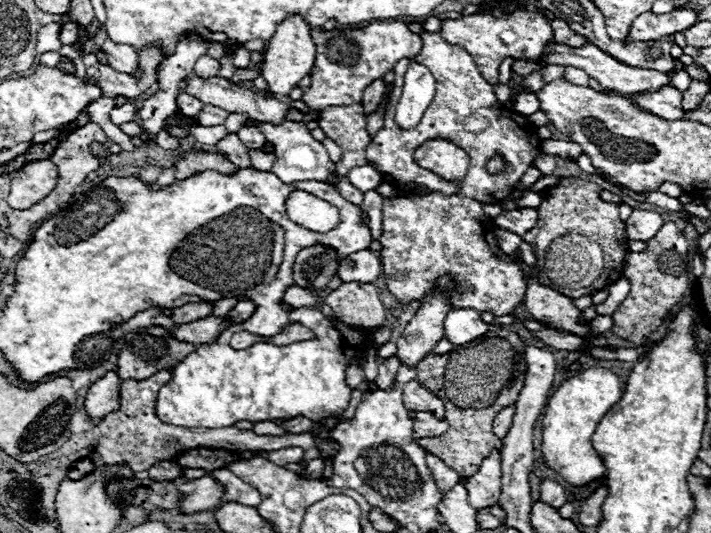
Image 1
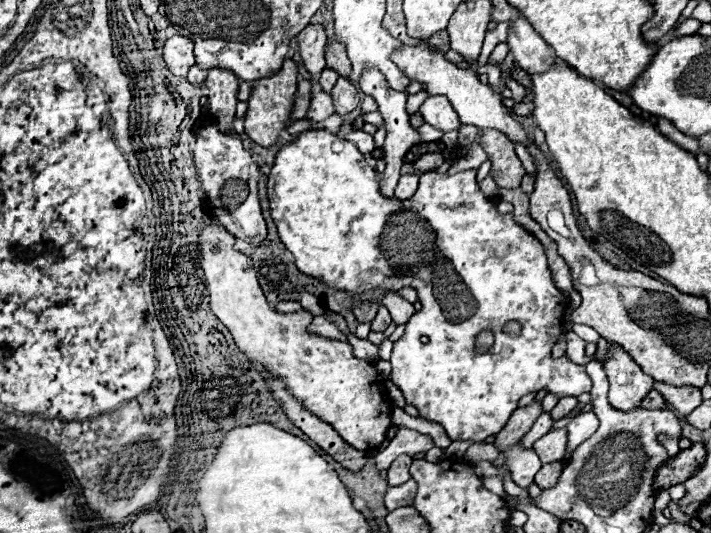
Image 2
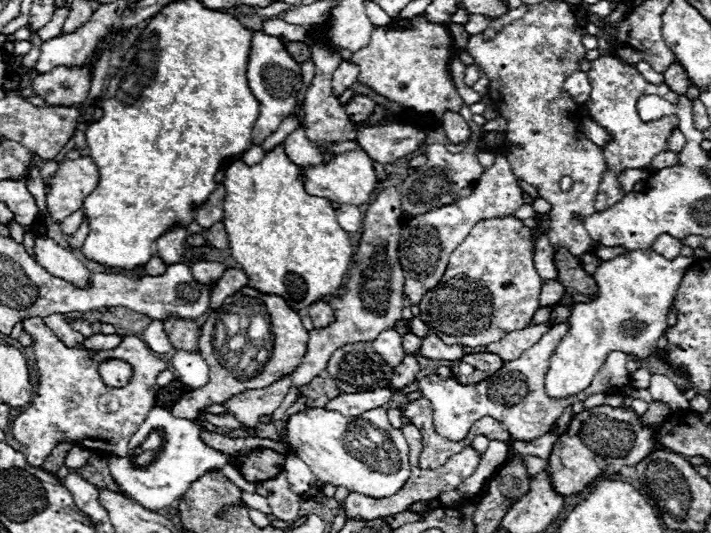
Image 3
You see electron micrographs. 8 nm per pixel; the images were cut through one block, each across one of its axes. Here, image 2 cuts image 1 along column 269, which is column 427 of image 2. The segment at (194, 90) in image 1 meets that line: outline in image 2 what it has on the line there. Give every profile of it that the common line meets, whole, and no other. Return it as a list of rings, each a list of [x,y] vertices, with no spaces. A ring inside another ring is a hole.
[[[428,96],[428,100],[420,106],[420,114],[428,124],[432,124],[444,132],[458,130],[458,126],[460,126],[458,114],[454,112],[454,108],[450,106],[446,96]]]

